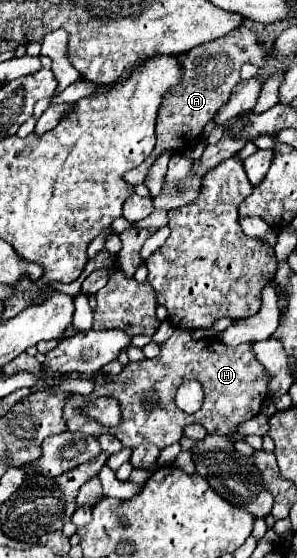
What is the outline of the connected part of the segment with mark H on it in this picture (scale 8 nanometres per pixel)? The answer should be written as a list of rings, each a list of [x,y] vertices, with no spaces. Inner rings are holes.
[[[175,329],[175,333],[161,345],[161,355],[155,359],[145,359],[139,363],[129,363],[121,375],[99,375],[95,379],[93,397],[113,397],[121,405],[121,423],[111,433],[133,449],[139,443],[155,443],[165,449],[177,443],[183,435],[183,427],[191,423],[201,423],[209,433],[233,437],[237,427],[255,415],[259,415],[261,405],[269,397],[269,373],[255,359],[251,343],[247,347],[227,347],[217,339],[193,339],[189,331]],[[187,379],[195,379],[203,385],[205,403],[195,415],[179,415],[175,405],[175,391]]]

